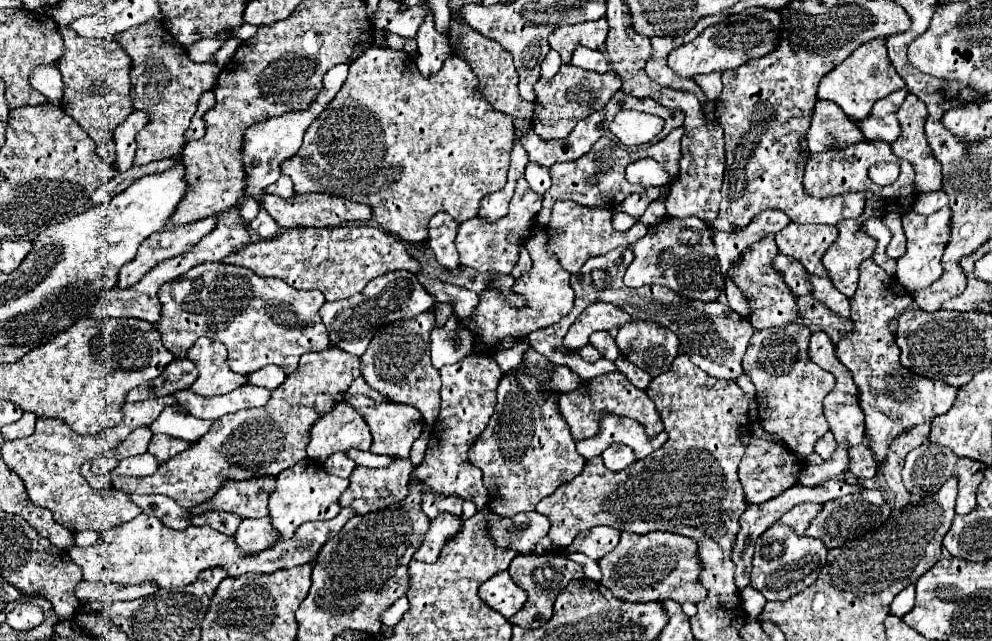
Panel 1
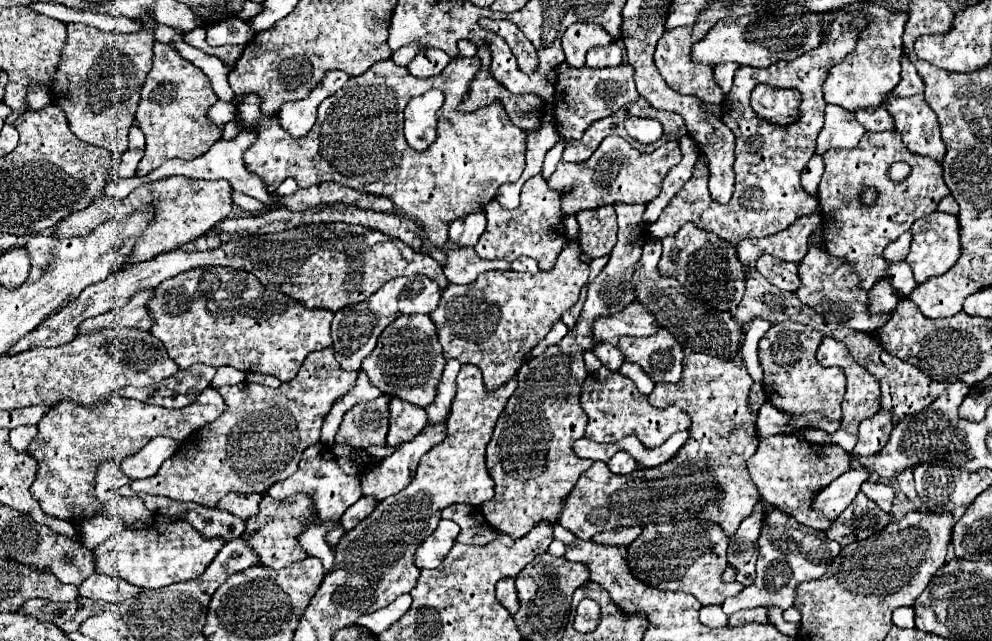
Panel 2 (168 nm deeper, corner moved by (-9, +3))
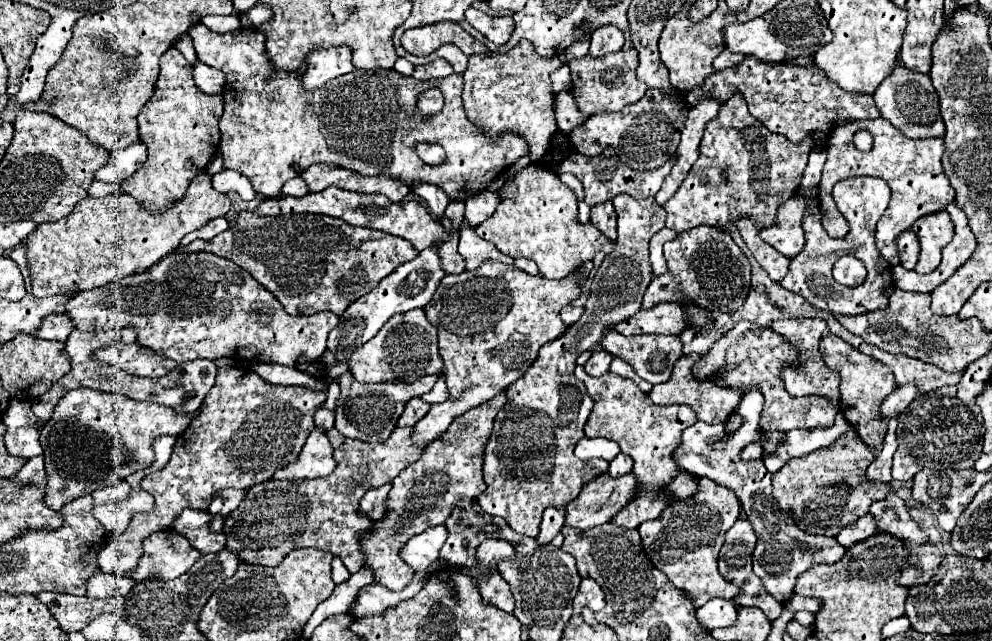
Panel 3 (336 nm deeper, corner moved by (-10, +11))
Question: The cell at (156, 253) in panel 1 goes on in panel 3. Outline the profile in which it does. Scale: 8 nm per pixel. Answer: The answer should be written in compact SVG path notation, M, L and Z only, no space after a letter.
M326 188L318 194L306 194L300 198L292 198L292 196L278 196L278 198L266 198L262 200L262 204L258 204L254 208L256 216L280 216L280 214L304 214L304 212L312 212L312 214L326 214L326 216L334 216L334 218L342 218L348 224L356 224L356 226L366 226L366 228L376 228L394 236L402 236L406 238L418 252L428 248L428 244L436 244L436 240L442 240L442 244L438 246L440 250L440 258L442 258L442 268L448 274L460 274L464 272L464 260L458 254L456 246L458 246L458 228L464 222L462 220L462 208L464 202L450 202L446 208L446 216L452 220L454 224L454 234L448 238L444 234L444 226L440 224L440 220L432 218L428 214L428 210L416 202L416 200L402 200L402 202L390 202L386 196L382 194L356 194L356 192L348 192L348 190L340 190L340 188Z

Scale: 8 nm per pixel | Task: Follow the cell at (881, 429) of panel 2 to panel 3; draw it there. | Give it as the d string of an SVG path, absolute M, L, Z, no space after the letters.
M912 384L896 388L896 390L880 404L880 418L886 418L886 420L896 418L916 396L918 396L918 390L916 390L916 386L912 386Z

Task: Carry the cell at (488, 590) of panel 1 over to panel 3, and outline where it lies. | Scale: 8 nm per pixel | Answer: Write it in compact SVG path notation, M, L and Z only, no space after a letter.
M496 572L494 576L490 576L488 580L482 580L480 584L480 594L488 604L498 606L504 612L512 612L514 610L514 596L510 592L508 582Z

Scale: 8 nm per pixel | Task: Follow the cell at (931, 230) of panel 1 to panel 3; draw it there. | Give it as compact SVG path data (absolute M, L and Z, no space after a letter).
M946 210L922 216L914 222L912 230L920 242L920 256L916 262L918 274L930 274L938 268L938 260L942 258L942 248L954 238L954 224Z

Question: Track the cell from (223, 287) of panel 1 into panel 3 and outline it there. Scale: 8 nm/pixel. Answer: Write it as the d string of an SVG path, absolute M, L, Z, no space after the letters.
M200 252L200 254L168 254L164 256L160 262L156 262L150 270L142 272L142 274L134 274L134 276L126 276L122 280L116 280L116 282L110 282L106 286L100 286L100 288L92 288L92 290L84 290L84 292L78 292L68 304L66 304L66 312L70 314L72 322L76 328L126 328L126 326L134 326L138 330L138 342L142 346L148 346L152 348L154 352L158 352L160 356L166 356L170 360L176 360L178 364L186 362L186 360L196 360L196 358L208 358L208 360L216 360L216 358L230 358L234 362L240 362L240 364L258 364L258 362L276 362L276 364L282 364L282 366L296 366L300 362L300 358L304 358L306 362L318 362L322 358L322 352L326 350L326 338L328 338L328 332L338 324L338 316L332 314L332 312L316 312L316 314L310 314L310 316L292 316L284 310L284 306L280 304L280 300L268 292L266 288L262 288L246 270L238 268L232 260L226 260L226 258L218 258L214 254L206 254L206 252Z

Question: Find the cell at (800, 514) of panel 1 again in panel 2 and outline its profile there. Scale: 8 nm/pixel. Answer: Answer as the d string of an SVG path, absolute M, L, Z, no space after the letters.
M855 466L853 470L841 474L837 480L831 482L829 488L821 490L815 498L815 510L825 514L827 518L835 520L859 494L861 484L869 480L869 472L863 466Z

